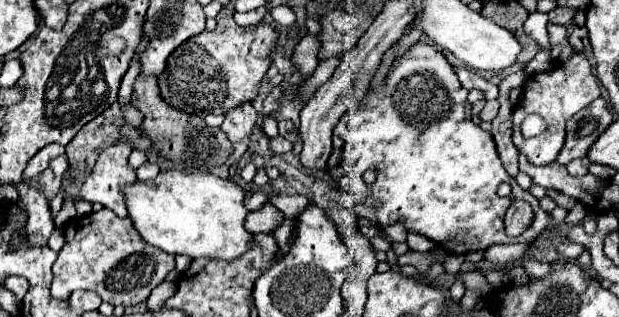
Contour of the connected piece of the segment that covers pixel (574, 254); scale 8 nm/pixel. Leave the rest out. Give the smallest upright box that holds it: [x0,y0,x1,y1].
[558,242,584,260]

